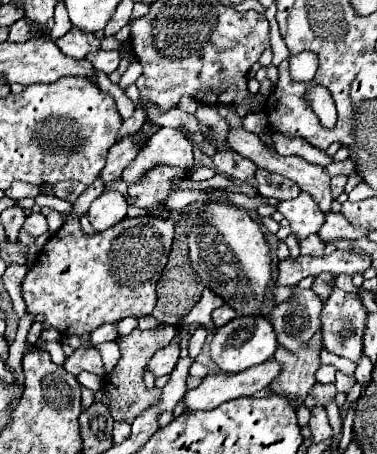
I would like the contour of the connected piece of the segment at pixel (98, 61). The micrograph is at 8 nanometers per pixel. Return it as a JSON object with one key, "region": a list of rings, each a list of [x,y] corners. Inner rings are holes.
{"region":[[[97,50],[97,52],[91,52],[87,54],[87,60],[101,72],[105,74],[111,74],[117,70],[119,66],[119,52],[105,52],[105,50]]]}

